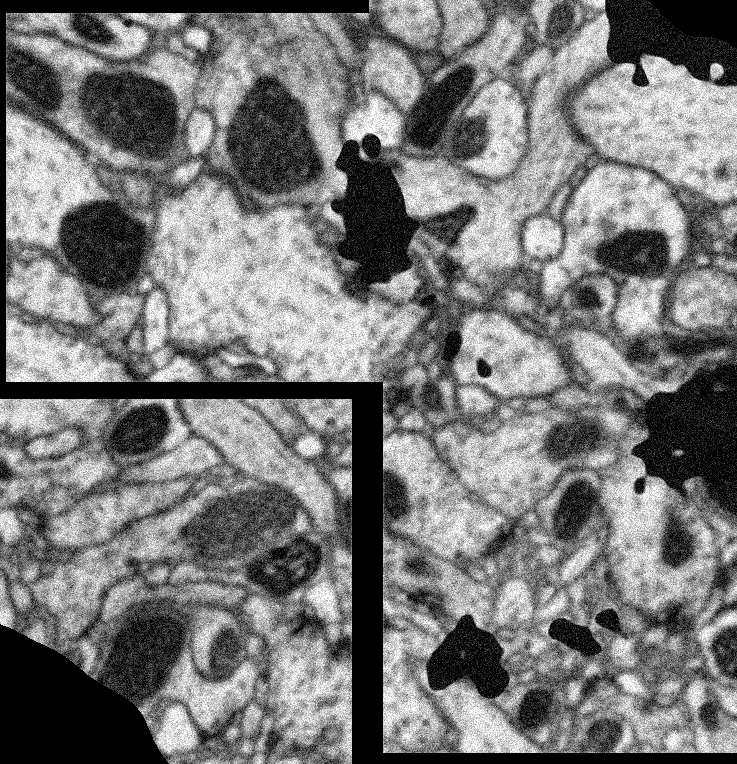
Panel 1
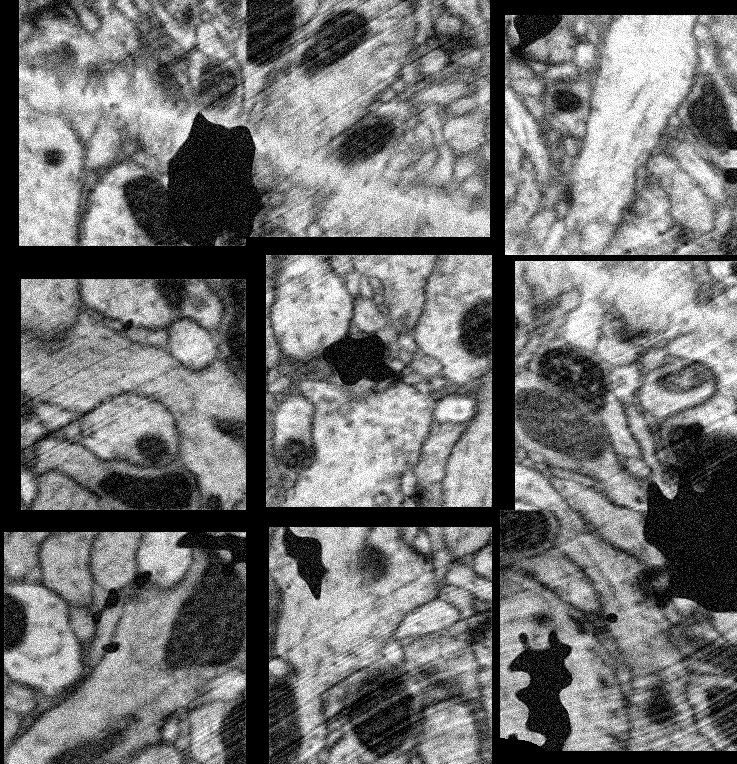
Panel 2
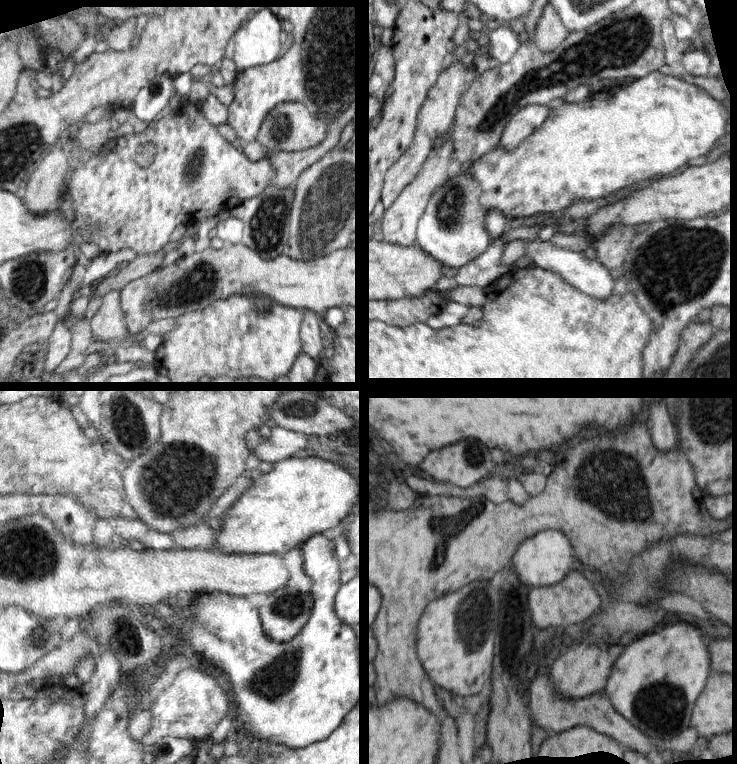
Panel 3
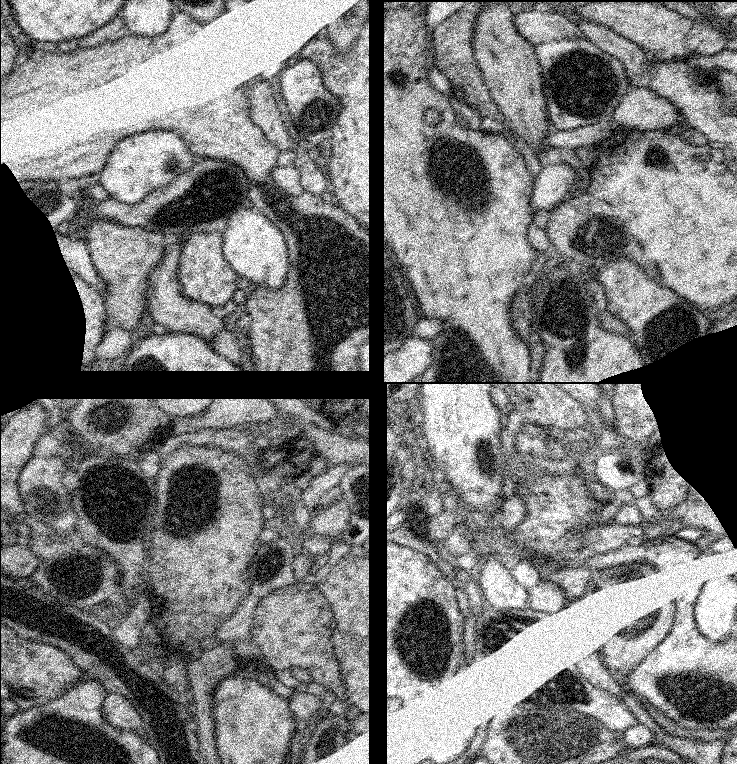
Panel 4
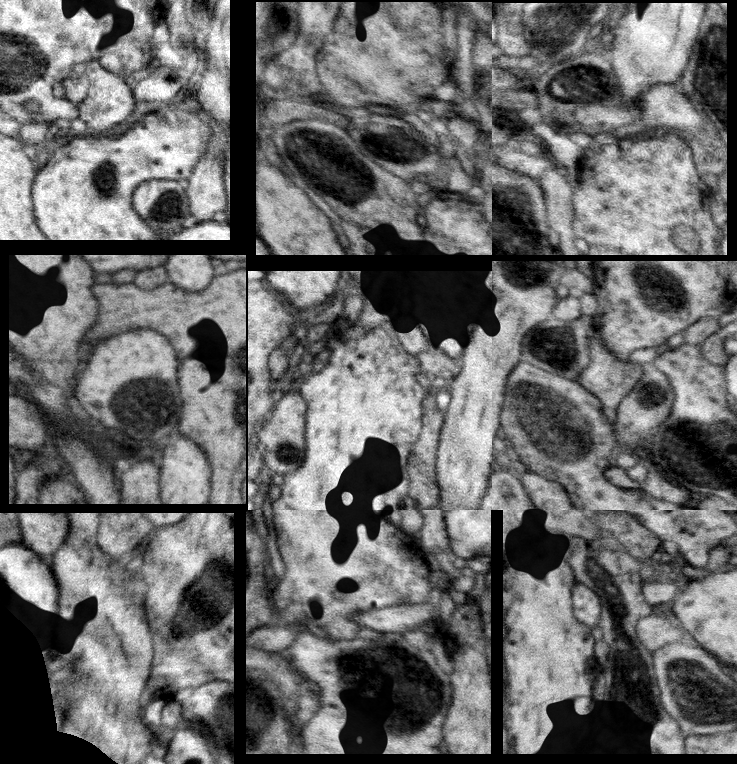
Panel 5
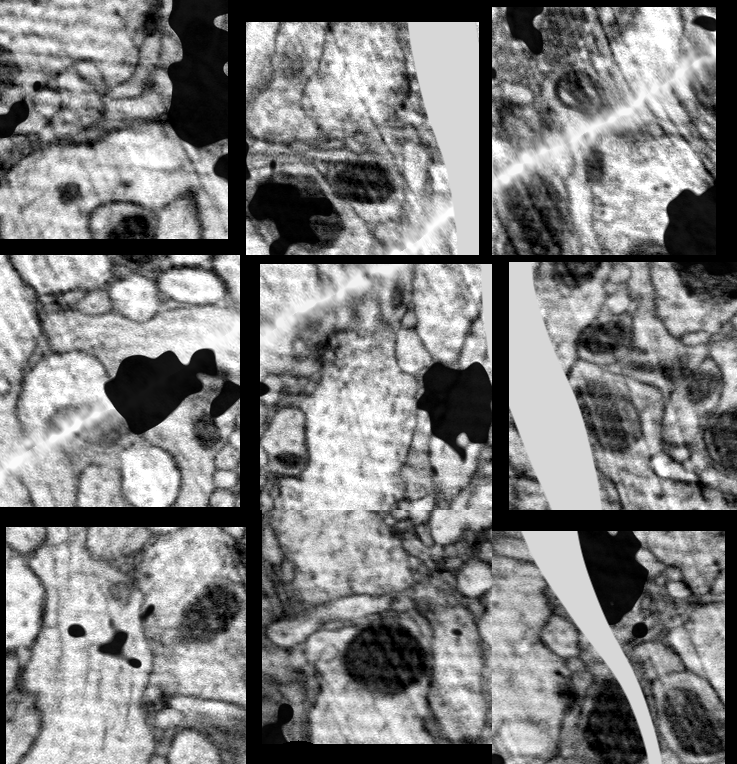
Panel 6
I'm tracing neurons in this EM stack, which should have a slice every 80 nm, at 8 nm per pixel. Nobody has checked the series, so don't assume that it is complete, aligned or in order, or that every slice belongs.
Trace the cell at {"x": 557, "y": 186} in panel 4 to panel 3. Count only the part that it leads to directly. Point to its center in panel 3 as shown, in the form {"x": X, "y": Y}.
{"x": 586, "y": 272}

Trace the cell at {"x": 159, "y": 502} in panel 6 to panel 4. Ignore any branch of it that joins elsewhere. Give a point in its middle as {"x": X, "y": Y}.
{"x": 256, "y": 248}

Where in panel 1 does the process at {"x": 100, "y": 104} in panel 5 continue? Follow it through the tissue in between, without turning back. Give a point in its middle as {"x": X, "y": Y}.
{"x": 706, "y": 297}

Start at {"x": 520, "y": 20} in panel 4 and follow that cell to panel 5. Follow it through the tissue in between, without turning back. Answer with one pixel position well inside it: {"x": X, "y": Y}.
{"x": 503, "y": 493}

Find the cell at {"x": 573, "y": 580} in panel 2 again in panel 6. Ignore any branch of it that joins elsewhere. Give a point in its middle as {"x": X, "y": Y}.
{"x": 560, "y": 635}

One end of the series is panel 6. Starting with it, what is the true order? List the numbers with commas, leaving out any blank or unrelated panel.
6, 5, 3, 1, 2, 4

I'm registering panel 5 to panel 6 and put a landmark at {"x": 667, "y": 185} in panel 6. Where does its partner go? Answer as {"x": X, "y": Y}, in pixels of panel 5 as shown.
{"x": 659, "y": 188}

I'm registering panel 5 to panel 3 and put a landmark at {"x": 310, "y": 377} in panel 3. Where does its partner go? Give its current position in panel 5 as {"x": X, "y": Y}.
{"x": 399, "y": 338}

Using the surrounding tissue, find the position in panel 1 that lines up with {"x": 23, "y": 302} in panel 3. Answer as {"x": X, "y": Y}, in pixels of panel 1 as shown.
{"x": 553, "y": 701}

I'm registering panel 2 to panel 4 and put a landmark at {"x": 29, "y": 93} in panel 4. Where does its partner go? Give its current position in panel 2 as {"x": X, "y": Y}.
{"x": 54, "y": 344}

